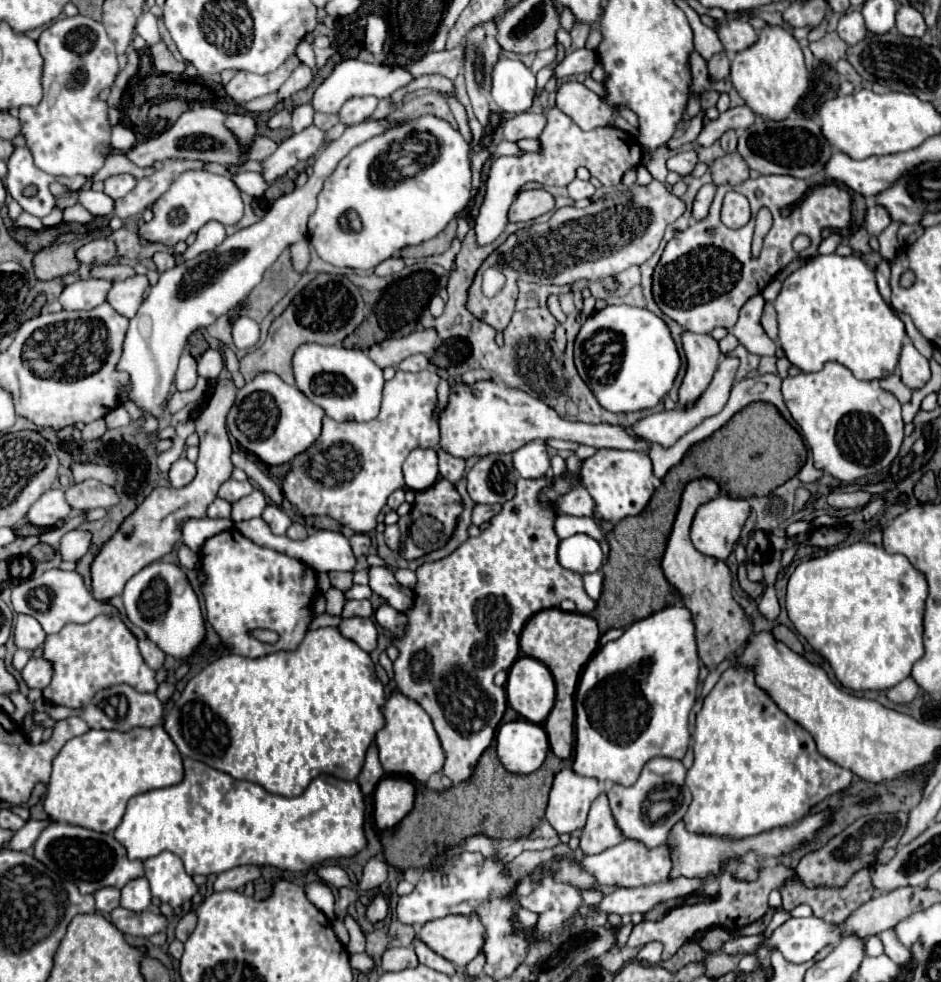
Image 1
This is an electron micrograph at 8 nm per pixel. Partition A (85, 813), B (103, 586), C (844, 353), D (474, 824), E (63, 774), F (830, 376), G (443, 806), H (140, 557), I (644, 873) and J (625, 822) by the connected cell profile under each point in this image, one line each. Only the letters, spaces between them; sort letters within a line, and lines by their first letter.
A E
B H
C
D G
F
I
J

